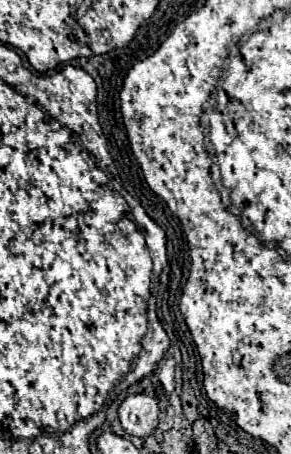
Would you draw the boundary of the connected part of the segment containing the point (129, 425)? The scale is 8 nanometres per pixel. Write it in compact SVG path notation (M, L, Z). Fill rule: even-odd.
M132 394L120 404L118 416L126 434L150 436L158 426L158 402L148 394Z

